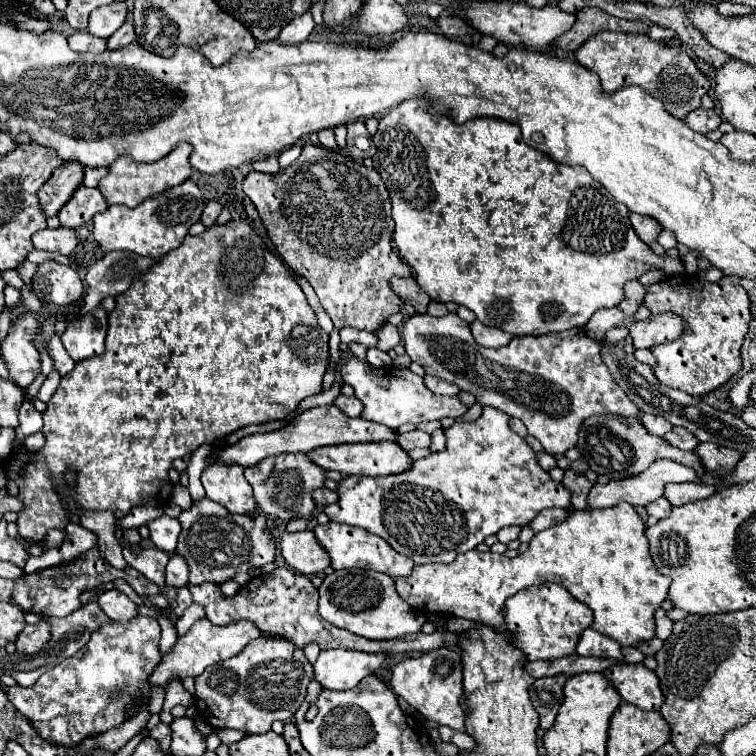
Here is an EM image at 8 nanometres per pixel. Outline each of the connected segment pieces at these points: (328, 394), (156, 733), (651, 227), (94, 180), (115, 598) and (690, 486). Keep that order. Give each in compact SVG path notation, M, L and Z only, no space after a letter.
M338 379L330 389L326 389L326 391L322 391L322 393L318 393L318 395L314 395L314 397L310 397L310 399L306 399L306 401L302 401L300 405L298 405L298 409L302 409L302 411L306 411L306 409L310 409L310 407L316 407L316 405L328 405L328 403L332 403L338 395L340 395L340 387L342 387L342 381Z
M158 723L152 731L150 731L150 737L156 739L162 747L162 751L168 755L168 749L170 749L170 727L164 725L164 723Z
M630 213L630 223L632 223L636 235L638 235L644 243L648 243L648 245L654 243L654 241L658 239L660 231L662 231L662 225L660 225L658 221L646 219L644 215L634 215L634 213Z
M96 167L96 169L84 169L84 179L82 179L82 183L86 185L86 187L96 187L98 185L98 181L104 177L108 173L108 169L106 167Z
M110 589L110 591L102 591L98 595L98 605L102 607L102 611L112 619L112 621L126 621L138 615L136 605L120 591Z
M668 483L664 487L664 497L670 501L670 505L686 505L690 501L706 499L712 493L716 493L716 487L704 485L704 483Z

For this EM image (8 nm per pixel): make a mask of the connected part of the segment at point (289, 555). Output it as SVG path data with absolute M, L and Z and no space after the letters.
M298 531L298 533L284 533L280 539L282 557L286 563L304 575L316 575L330 567L330 557L322 551L318 539L314 539L314 531Z

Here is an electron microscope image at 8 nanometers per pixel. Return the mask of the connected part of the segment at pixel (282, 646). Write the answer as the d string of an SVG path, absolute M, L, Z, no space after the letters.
M278 637L256 639L236 657L224 659L198 675L194 703L214 729L230 727L252 735L268 733L274 721L290 721L294 717L312 677L312 665L294 643Z

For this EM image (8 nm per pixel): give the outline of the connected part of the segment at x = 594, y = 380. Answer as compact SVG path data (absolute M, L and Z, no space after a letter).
M450 313L444 317L414 315L404 323L402 337L410 359L418 361L428 375L442 377L450 383L456 383L460 389L470 391L480 405L492 405L512 417L518 417L526 425L528 435L536 437L550 455L564 455L568 449L576 447L578 433L586 417L610 415L628 419L638 417L640 413L638 407L634 407L634 401L618 387L618 383L614 383L610 369L602 363L602 343L590 339L580 329L540 337L514 337L506 347L488 349L476 343L466 321L462 321L456 313Z

